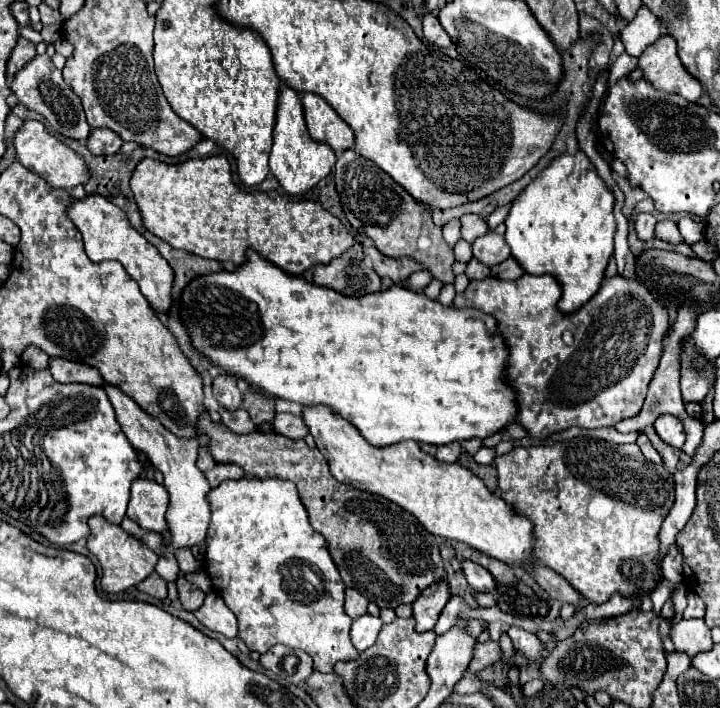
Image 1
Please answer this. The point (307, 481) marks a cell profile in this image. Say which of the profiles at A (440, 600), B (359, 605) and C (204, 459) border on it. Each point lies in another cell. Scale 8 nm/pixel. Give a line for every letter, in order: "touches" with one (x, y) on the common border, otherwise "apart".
A: touches (426, 588)
B: touches (359, 592)
C: touches (210, 454)

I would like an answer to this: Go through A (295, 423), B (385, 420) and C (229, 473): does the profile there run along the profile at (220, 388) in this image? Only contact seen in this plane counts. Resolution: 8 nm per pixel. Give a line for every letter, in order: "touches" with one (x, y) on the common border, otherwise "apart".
A: apart
B: touches (229, 374)
C: apart

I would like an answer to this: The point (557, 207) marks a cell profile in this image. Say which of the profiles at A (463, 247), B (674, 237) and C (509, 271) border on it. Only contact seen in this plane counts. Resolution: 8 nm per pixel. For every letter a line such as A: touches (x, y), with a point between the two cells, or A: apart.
A: apart
B: apart
C: touches (518, 264)

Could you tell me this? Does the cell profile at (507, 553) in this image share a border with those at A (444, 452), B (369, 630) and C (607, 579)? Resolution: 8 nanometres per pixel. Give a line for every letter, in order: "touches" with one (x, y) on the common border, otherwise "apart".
A: touches (434, 456)
B: apart
C: touches (526, 517)

